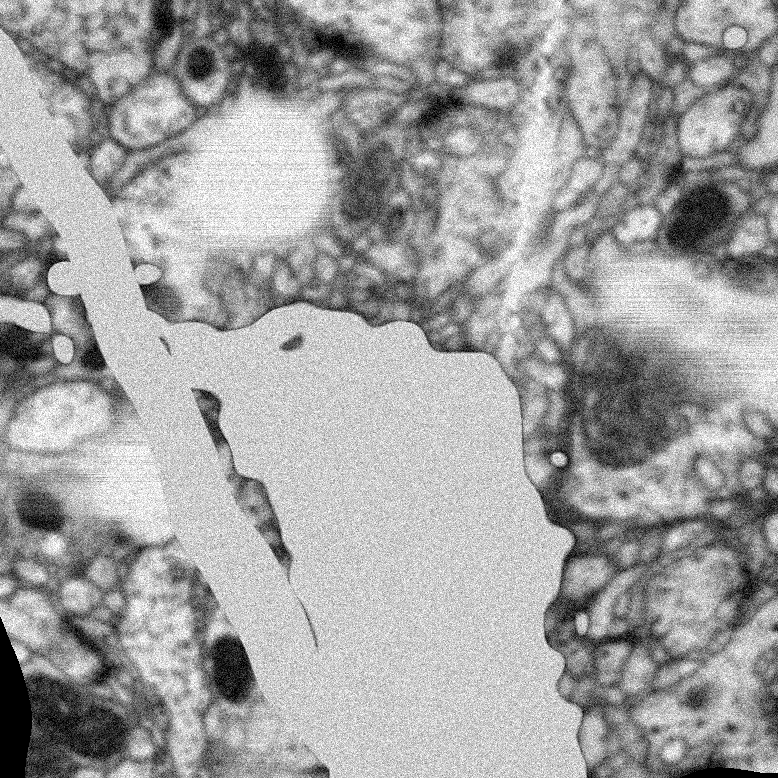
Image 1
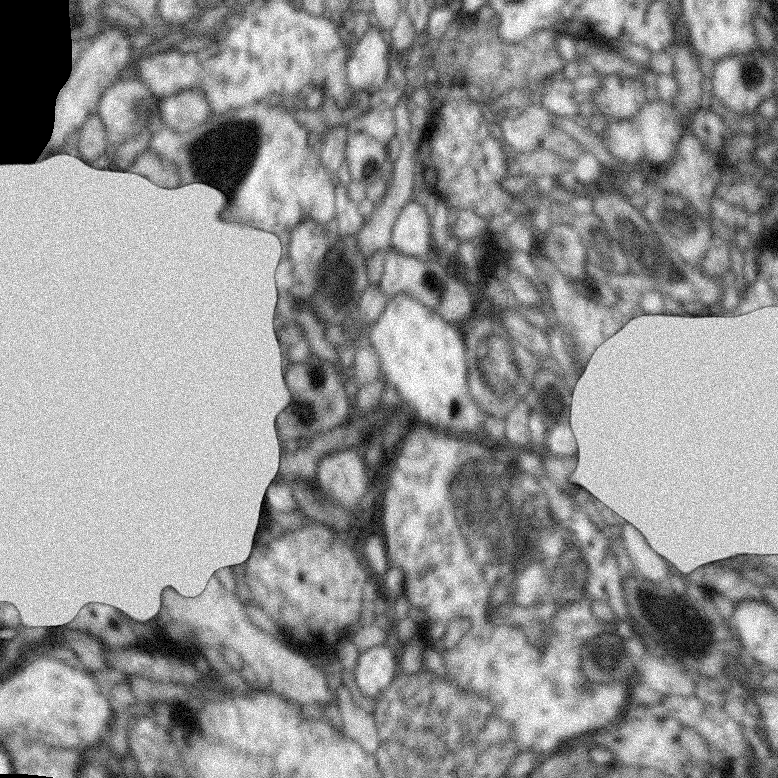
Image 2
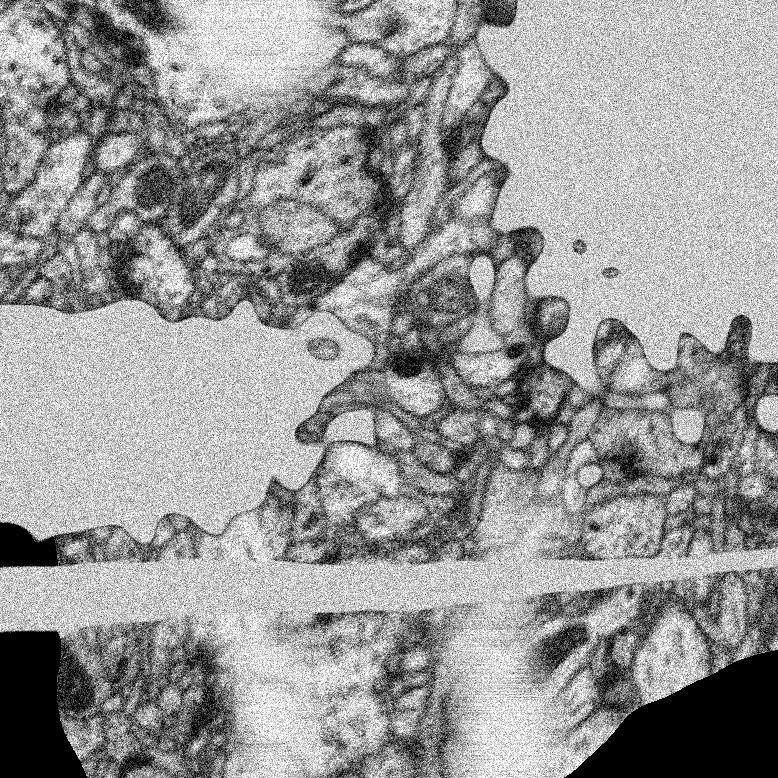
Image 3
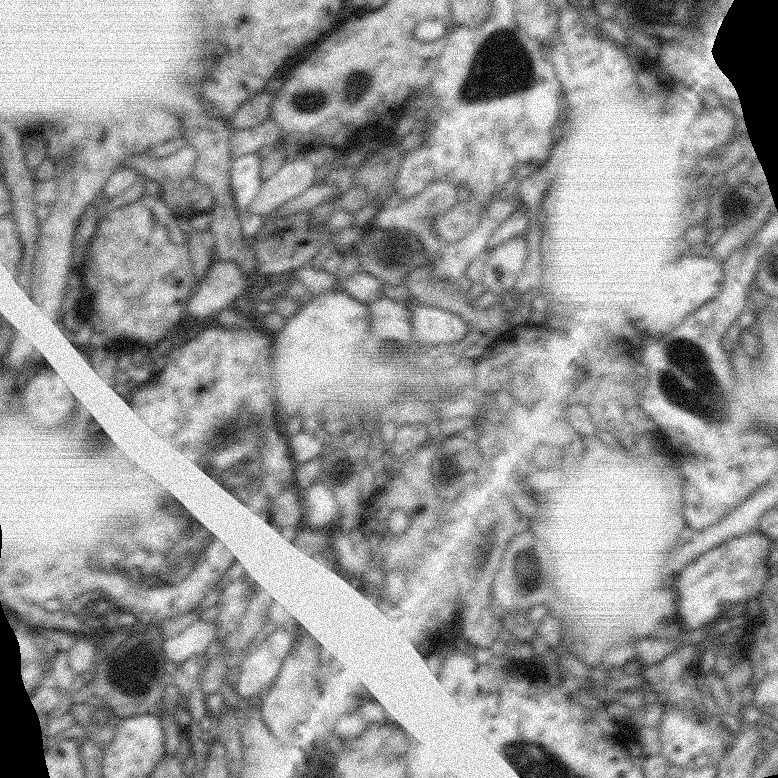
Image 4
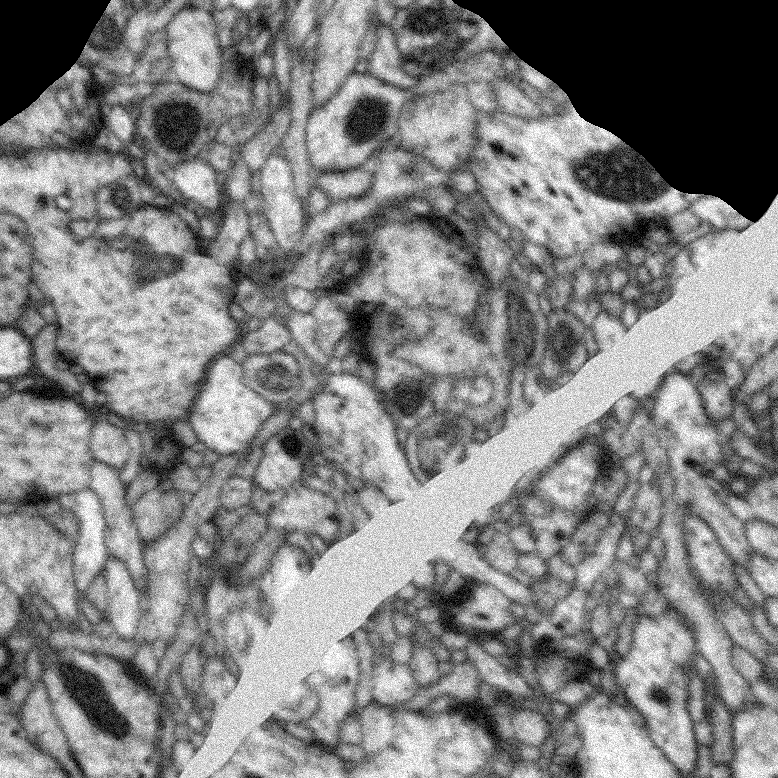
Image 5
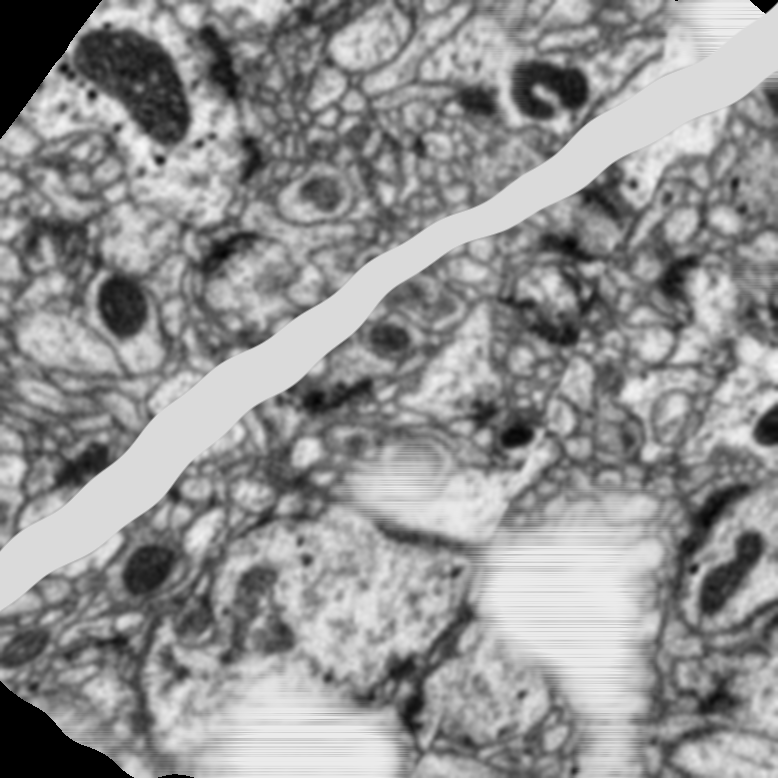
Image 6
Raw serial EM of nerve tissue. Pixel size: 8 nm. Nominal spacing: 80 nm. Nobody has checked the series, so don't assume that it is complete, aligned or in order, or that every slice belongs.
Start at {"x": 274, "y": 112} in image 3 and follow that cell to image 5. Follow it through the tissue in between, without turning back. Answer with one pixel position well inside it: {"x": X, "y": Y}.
{"x": 496, "y": 255}

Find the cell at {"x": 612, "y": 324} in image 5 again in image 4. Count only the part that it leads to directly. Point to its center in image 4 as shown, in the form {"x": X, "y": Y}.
{"x": 650, "y": 613}

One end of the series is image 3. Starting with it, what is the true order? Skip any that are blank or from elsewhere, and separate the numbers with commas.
3, 5, 6, 4, 2, 1

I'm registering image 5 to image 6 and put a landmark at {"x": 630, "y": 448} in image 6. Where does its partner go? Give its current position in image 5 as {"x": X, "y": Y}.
{"x": 231, "y": 570}

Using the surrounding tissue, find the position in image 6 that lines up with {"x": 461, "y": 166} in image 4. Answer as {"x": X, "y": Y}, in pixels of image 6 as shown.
{"x": 714, "y": 414}

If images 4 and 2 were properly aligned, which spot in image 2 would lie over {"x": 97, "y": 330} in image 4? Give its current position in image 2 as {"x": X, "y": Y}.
{"x": 349, "y": 641}

